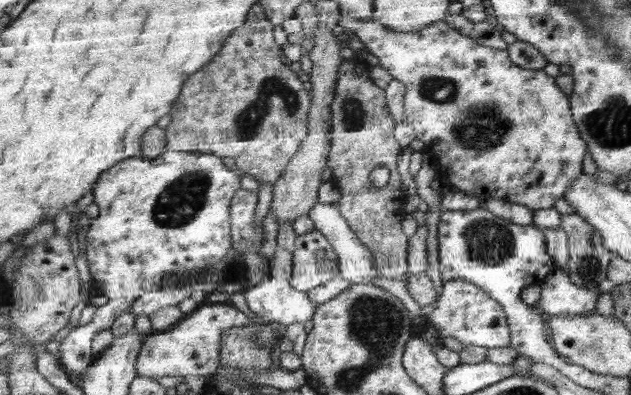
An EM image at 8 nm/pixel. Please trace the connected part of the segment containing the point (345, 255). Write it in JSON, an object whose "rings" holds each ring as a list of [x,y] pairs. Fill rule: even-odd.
{"rings":[[[318,202],[308,214],[316,224],[316,227],[321,231],[332,243],[338,256],[339,274],[350,284],[371,284],[373,278],[380,276],[376,269],[375,260],[373,260],[373,251],[367,248],[363,241],[358,237],[358,234],[349,226],[347,219],[341,214],[339,208],[333,207],[332,204],[323,204]]]}

